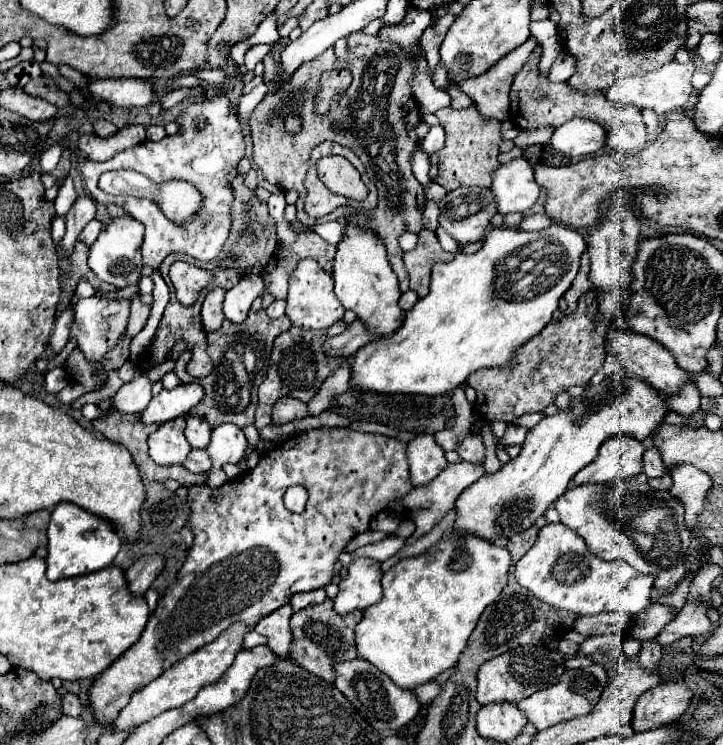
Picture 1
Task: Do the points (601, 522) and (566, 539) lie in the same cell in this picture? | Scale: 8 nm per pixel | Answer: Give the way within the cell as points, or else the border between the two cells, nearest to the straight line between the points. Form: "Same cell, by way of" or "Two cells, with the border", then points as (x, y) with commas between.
Two cells, with the border (561, 522), (583, 537), (584, 542), (587, 544), (587, 549), (593, 555), (604, 560), (623, 560), (641, 573), (654, 575), (655, 581)

